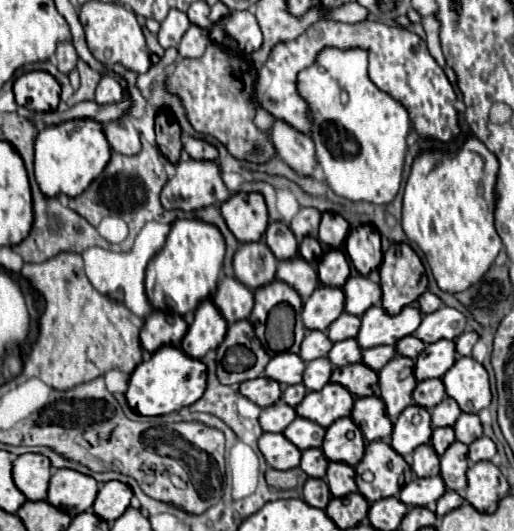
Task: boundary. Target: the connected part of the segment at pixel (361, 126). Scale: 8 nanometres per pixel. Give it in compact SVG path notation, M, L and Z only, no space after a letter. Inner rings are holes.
M324 49L316 63L298 73L298 91L310 103L310 113L314 119L312 141L316 143L318 165L328 177L332 191L350 201L366 201L374 205L388 205L394 201L404 171L406 137L410 133L410 119L406 109L394 101L390 95L382 93L368 77L368 55L362 49ZM340 91L348 93L348 101L342 103Z

